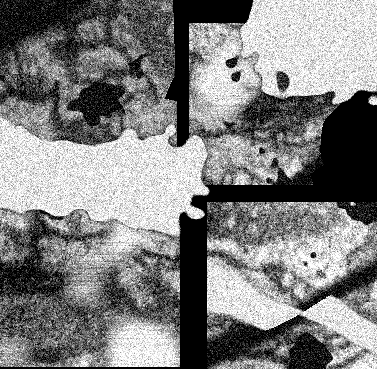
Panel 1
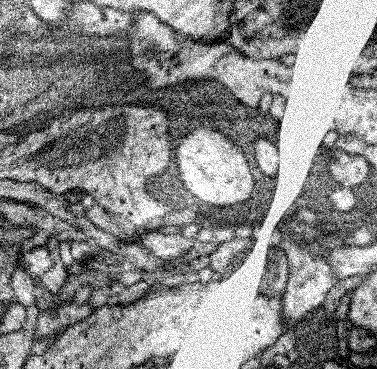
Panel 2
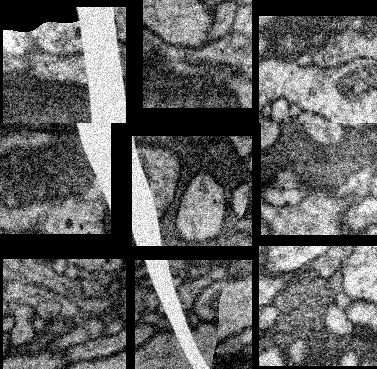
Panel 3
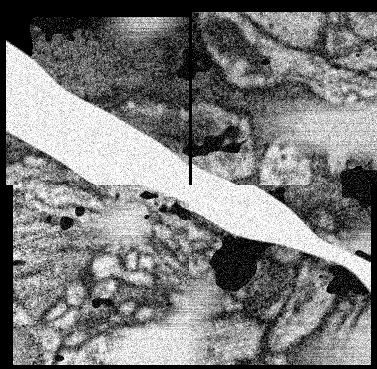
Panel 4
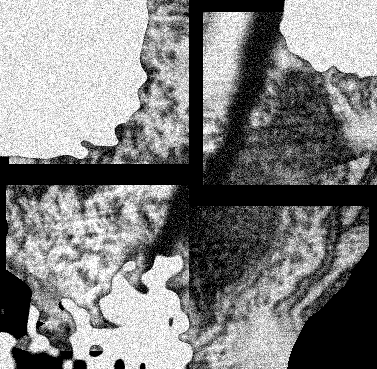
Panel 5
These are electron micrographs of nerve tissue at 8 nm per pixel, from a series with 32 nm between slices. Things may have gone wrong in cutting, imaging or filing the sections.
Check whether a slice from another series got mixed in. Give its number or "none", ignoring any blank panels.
5

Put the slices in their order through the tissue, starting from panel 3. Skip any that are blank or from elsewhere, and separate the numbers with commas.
3, 1, 2, 4

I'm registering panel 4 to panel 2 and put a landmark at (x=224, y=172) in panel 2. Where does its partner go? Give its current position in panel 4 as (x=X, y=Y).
(x=288, y=170)

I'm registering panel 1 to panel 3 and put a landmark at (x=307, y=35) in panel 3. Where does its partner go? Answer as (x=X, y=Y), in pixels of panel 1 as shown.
(x=273, y=108)

